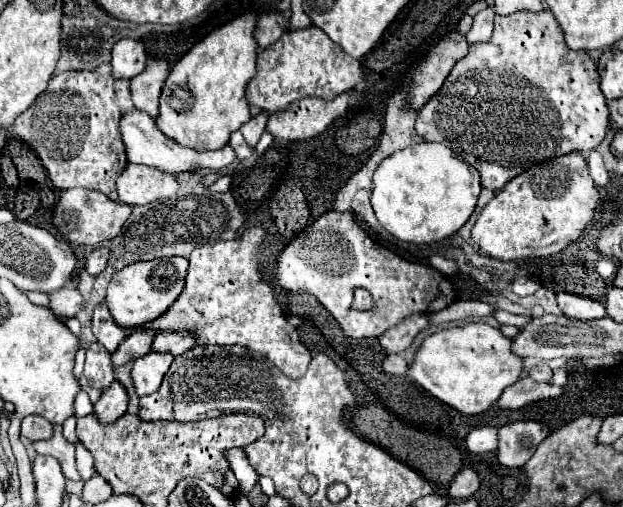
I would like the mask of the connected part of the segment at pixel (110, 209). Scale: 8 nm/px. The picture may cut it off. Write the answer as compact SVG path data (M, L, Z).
M73 187L73 189L61 191L61 197L59 197L55 211L53 211L53 223L67 241L95 247L103 241L117 237L123 223L127 221L129 213L131 213L129 205L111 201L101 191L93 191L93 189L85 189L85 187Z

